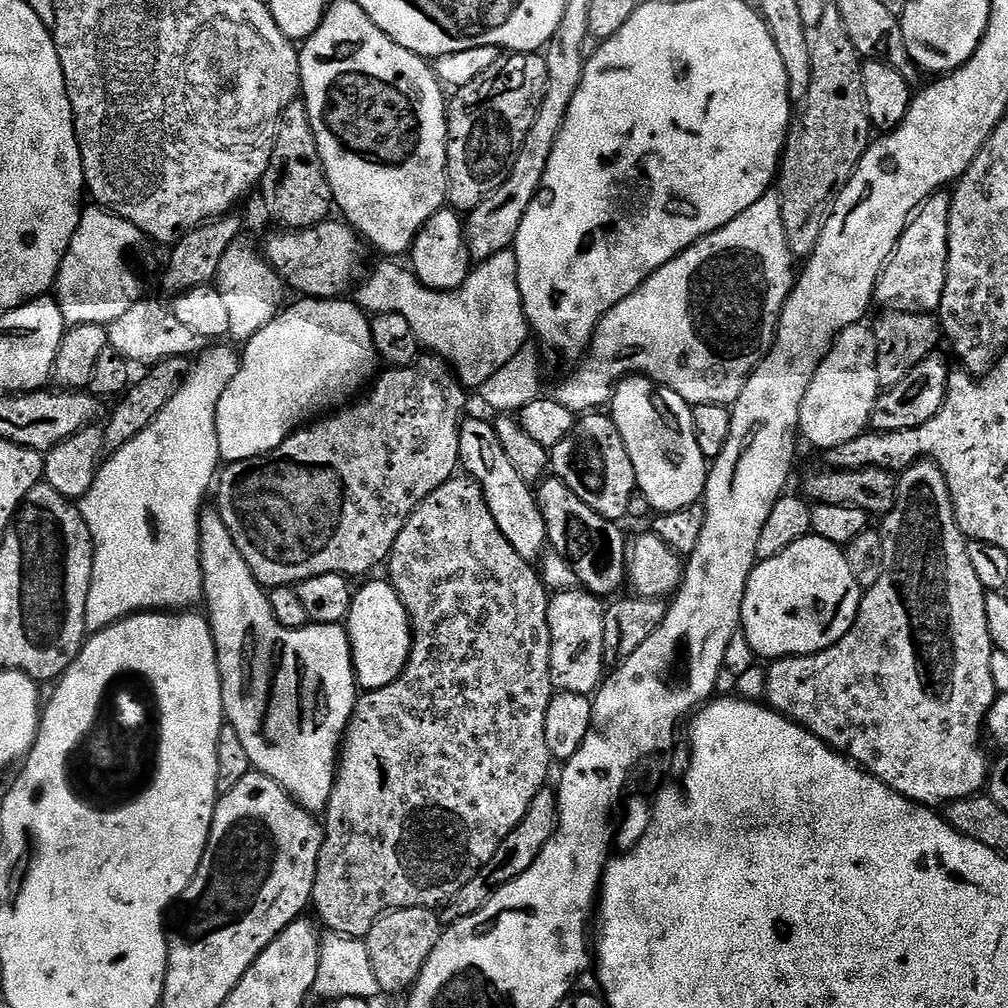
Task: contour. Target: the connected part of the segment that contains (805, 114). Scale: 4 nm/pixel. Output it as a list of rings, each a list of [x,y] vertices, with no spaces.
[[[830,2],[826,6],[826,14],[822,14],[822,22],[814,29],[810,40],[812,49],[812,78],[808,93],[804,95],[802,107],[788,129],[788,139],[784,141],[784,151],[780,157],[778,169],[778,195],[782,206],[782,226],[786,230],[786,242],[790,246],[793,257],[806,258],[814,250],[818,238],[822,238],[822,226],[826,226],[826,218],[832,212],[834,202],[840,191],[850,182],[862,154],[866,154],[874,129],[866,110],[866,94],[862,90],[862,58],[858,50],[854,50],[854,42],[850,42],[850,34],[846,32],[846,22],[842,22],[842,14],[838,14],[838,6]]]

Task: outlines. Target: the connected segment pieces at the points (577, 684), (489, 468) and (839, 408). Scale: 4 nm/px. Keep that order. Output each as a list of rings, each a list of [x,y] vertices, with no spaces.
[[[587,590],[555,593],[548,602],[550,626],[550,674],[556,692],[592,696],[606,676],[602,650],[602,622],[605,605],[601,597]]]
[[[465,419],[461,423],[460,463],[463,471],[468,471],[465,473],[484,491],[486,506],[490,506],[490,514],[494,514],[494,522],[498,522],[498,530],[502,530],[506,542],[510,542],[510,546],[514,546],[522,558],[529,562],[539,561],[548,544],[540,501],[530,485],[522,482],[510,458],[506,458],[506,450],[502,450],[502,442],[498,442],[496,429],[489,421],[487,424],[484,420]]]
[[[861,322],[842,330],[822,366],[818,366],[814,382],[810,382],[810,390],[806,390],[806,398],[802,398],[799,435],[821,450],[837,448],[842,442],[863,436],[872,423],[872,411],[876,409],[876,399],[882,389],[876,369],[878,342],[875,331],[866,325]]]

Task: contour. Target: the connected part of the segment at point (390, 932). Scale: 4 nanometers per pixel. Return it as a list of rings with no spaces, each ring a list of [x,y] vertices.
[[[395,908],[374,922],[368,935],[363,937],[370,950],[370,967],[378,977],[381,993],[407,993],[426,966],[426,958],[434,954],[442,931],[442,916],[435,908]]]

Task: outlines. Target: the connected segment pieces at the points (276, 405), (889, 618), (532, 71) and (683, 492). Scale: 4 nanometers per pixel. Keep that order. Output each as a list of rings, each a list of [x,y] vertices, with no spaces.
[[[300,298],[297,301],[297,304],[289,303],[281,311],[280,315],[275,316],[265,328],[258,330],[258,334],[254,334],[254,338],[250,338],[243,345],[238,374],[234,374],[234,378],[230,378],[230,386],[226,386],[222,398],[218,398],[216,429],[218,430],[218,450],[220,451],[221,461],[249,460],[255,456],[273,452],[278,446],[282,446],[282,442],[286,437],[305,427],[306,422],[319,417],[321,414],[331,413],[341,406],[347,405],[377,375],[378,367],[376,368],[376,364],[378,365],[378,357],[374,346],[374,338],[372,337],[372,321],[359,304],[348,298],[337,298],[334,300]]]
[[[925,458],[899,473],[894,510],[890,510],[887,516],[883,517],[882,524],[884,528],[879,529],[884,543],[882,578],[878,578],[878,582],[874,582],[874,586],[861,595],[860,609],[850,630],[834,646],[816,652],[812,656],[785,656],[771,661],[766,668],[768,677],[764,700],[767,707],[782,713],[790,720],[795,720],[796,723],[813,732],[822,742],[826,742],[855,764],[859,764],[870,775],[877,776],[883,784],[890,786],[907,800],[929,806],[947,806],[954,800],[983,793],[988,783],[990,756],[984,753],[984,748],[980,745],[980,736],[982,740],[988,711],[998,693],[994,686],[994,678],[990,675],[990,658],[994,649],[990,628],[986,626],[986,589],[982,586],[982,582],[978,582],[978,574],[974,574],[974,565],[970,563],[968,540],[956,521],[946,478],[932,460]]]
[[[540,52],[505,55],[470,86],[455,89],[448,108],[448,198],[456,212],[474,211],[506,182],[546,94],[546,62]]]
[[[643,374],[625,376],[612,393],[612,421],[618,434],[622,434],[626,454],[630,454],[636,487],[650,502],[653,513],[673,512],[701,503],[710,464],[698,450],[698,438],[694,438],[692,409],[693,405],[674,394],[674,390]]]

